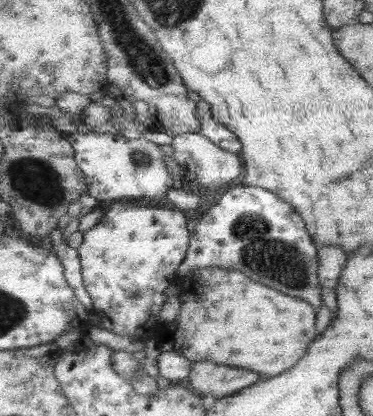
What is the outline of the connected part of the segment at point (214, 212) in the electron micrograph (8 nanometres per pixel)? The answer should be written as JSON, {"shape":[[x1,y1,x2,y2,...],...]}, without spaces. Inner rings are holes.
{"shape":[[237,185,230,188,199,217,191,234,190,250,178,270,178,276,187,277,194,271,208,267,248,273,248,277,252,277,254,281,260,281,292,297,306,299,317,311,325,305,323,286,319,281,319,247,313,241,305,219,292,204,264,187]]}

